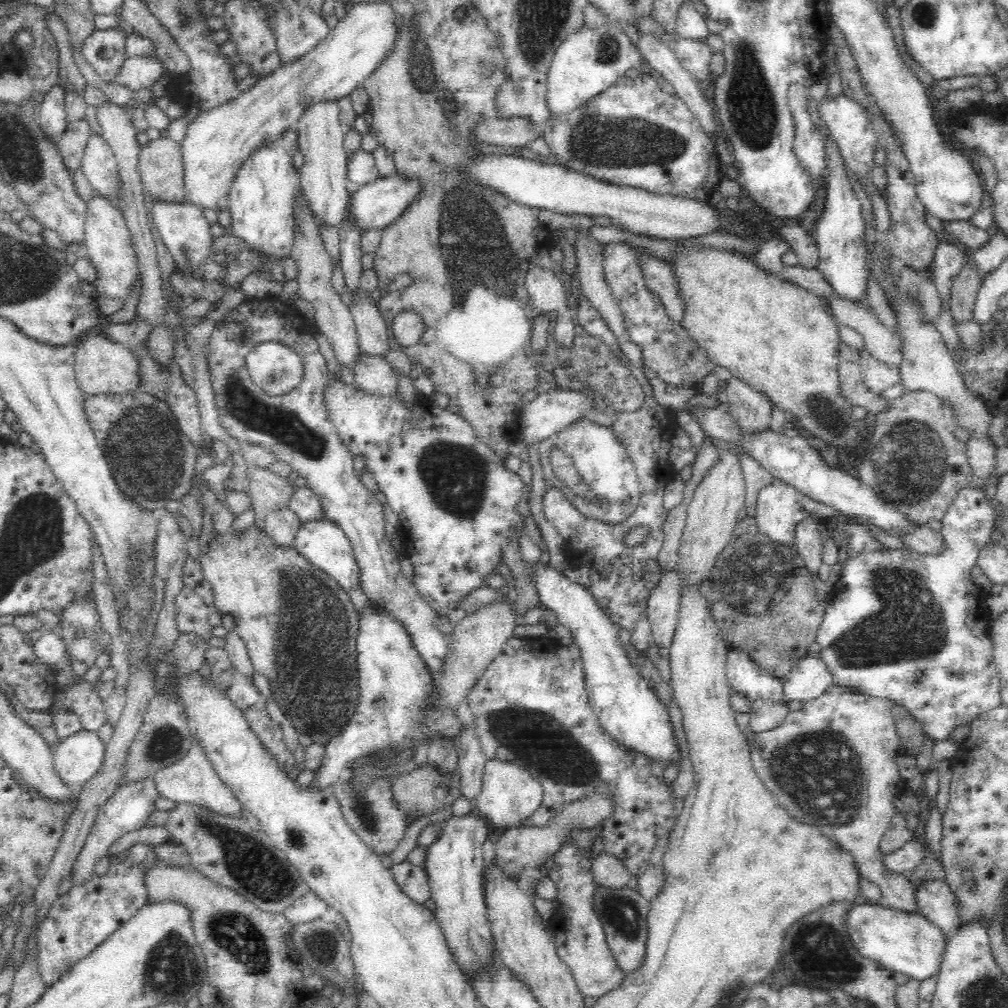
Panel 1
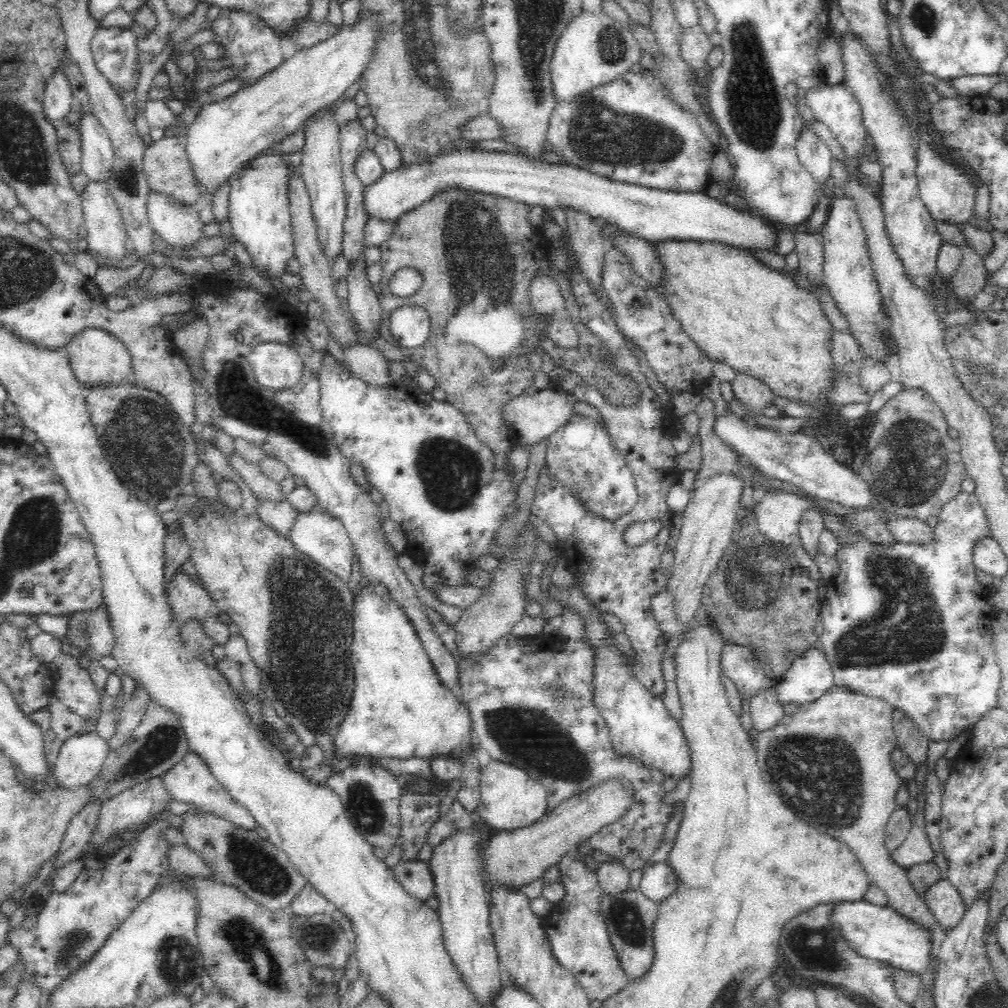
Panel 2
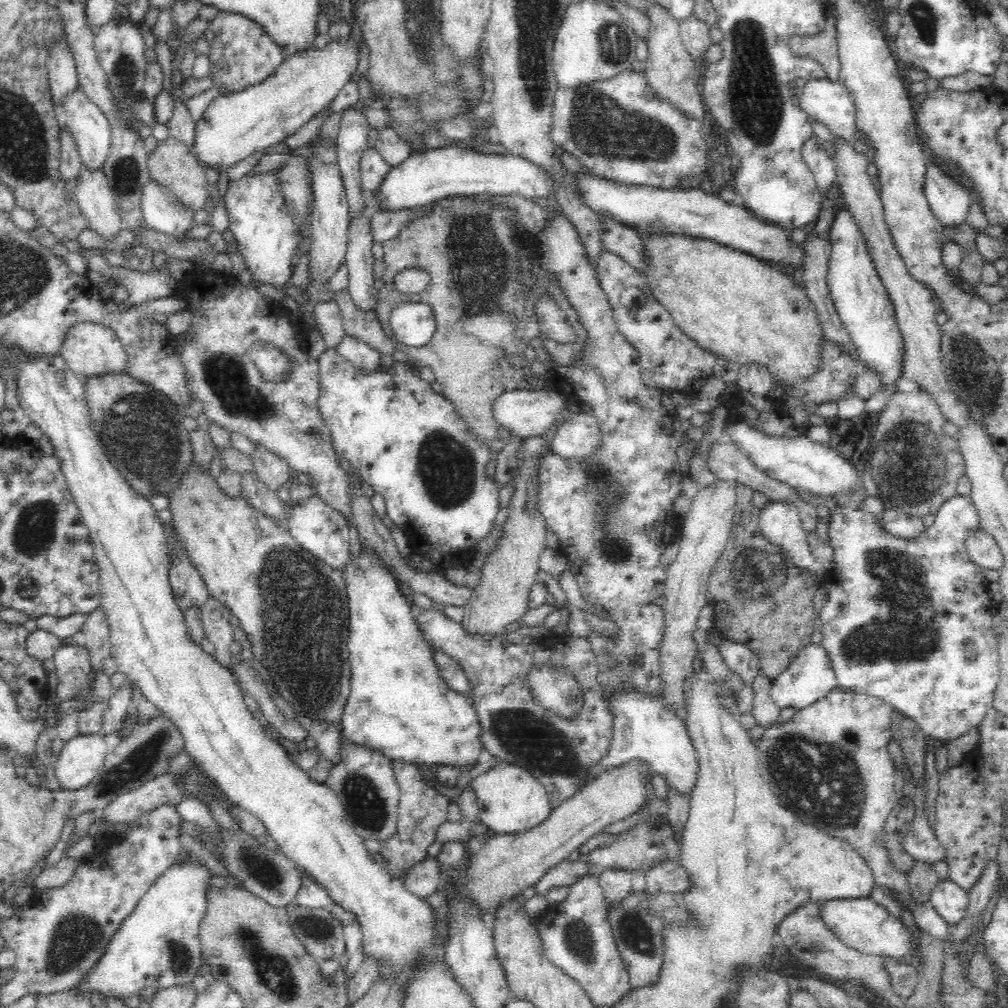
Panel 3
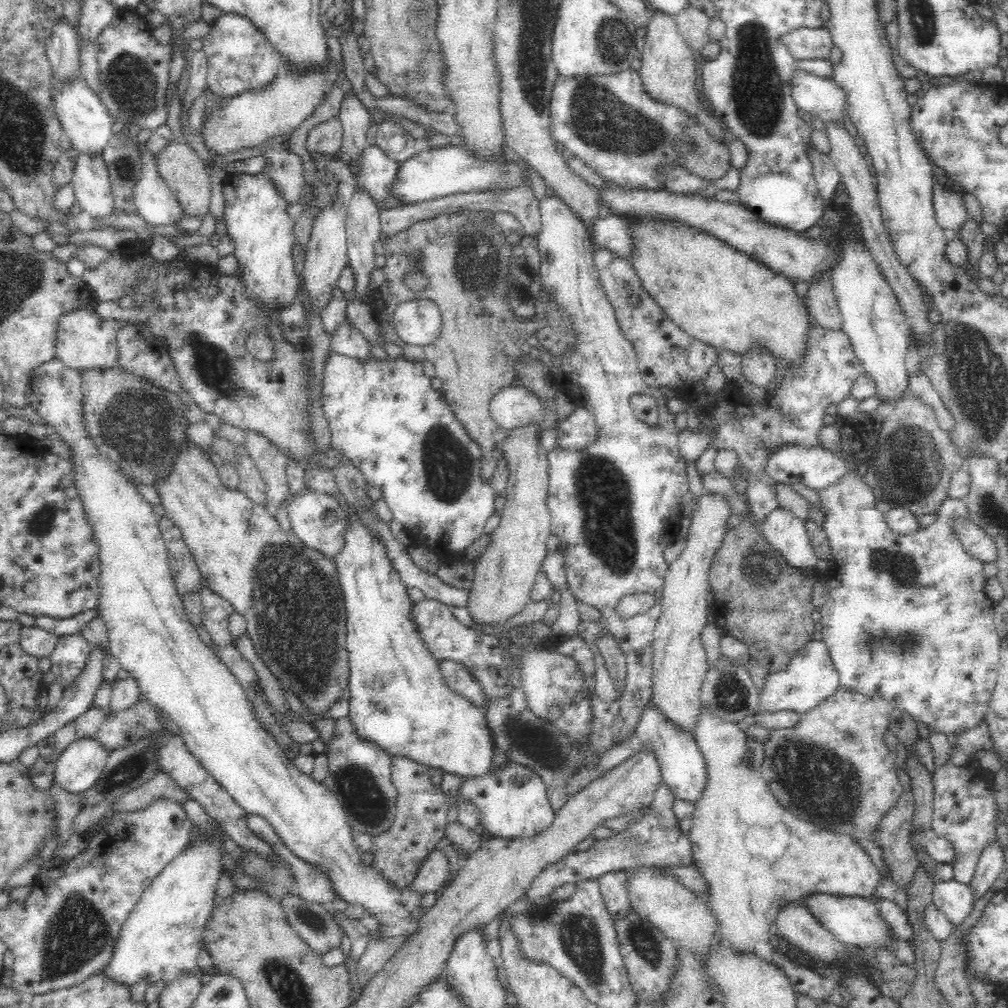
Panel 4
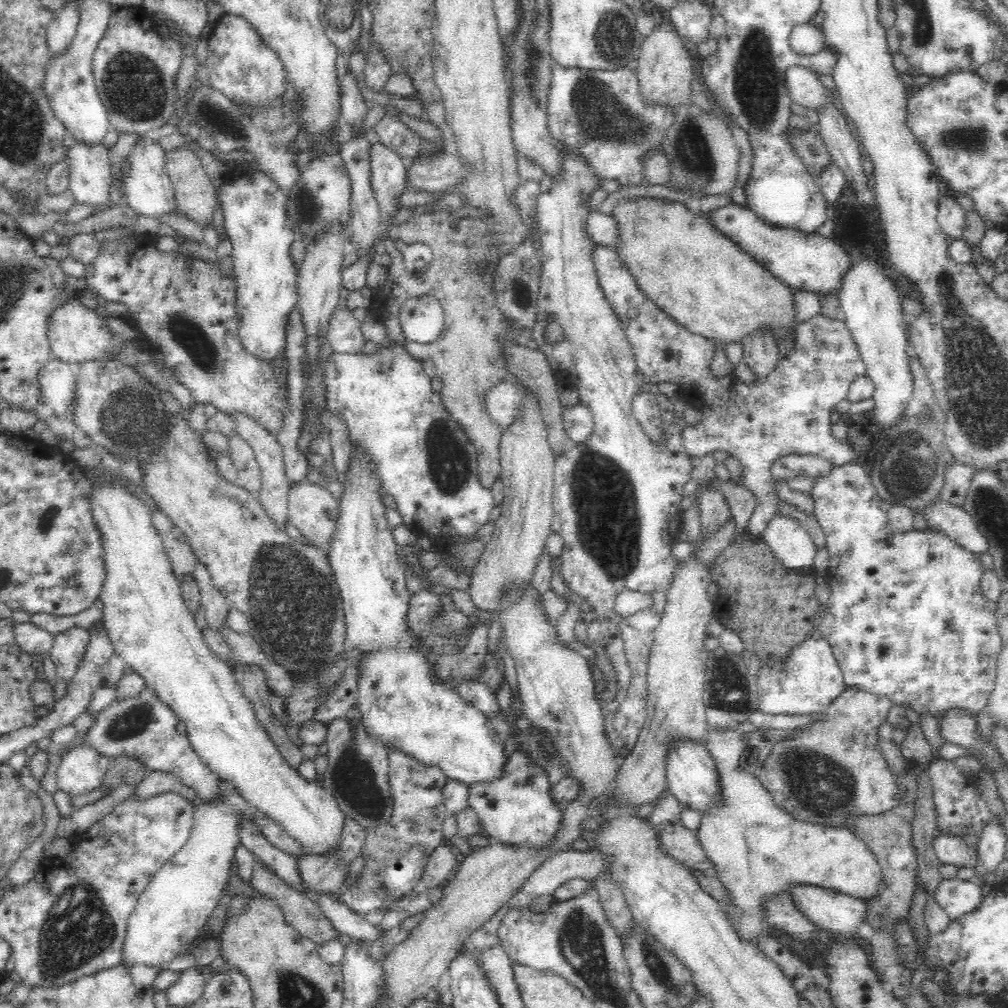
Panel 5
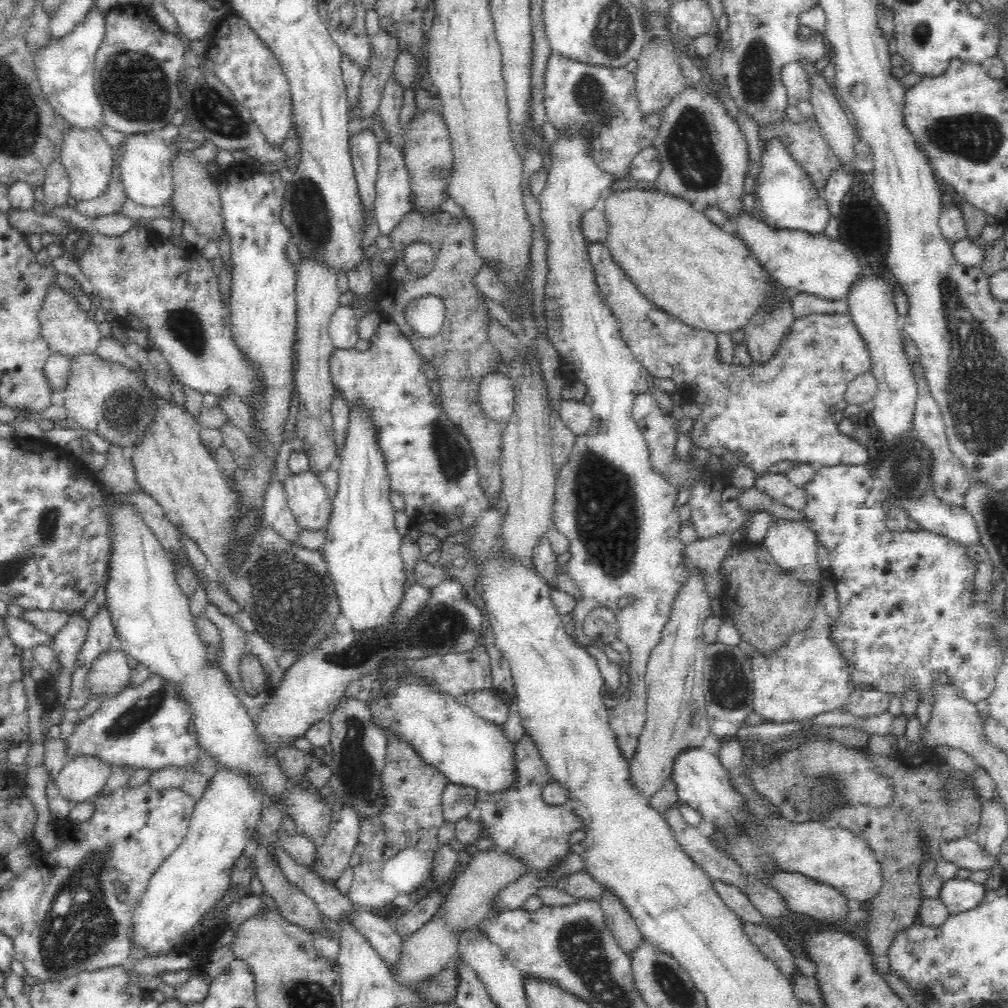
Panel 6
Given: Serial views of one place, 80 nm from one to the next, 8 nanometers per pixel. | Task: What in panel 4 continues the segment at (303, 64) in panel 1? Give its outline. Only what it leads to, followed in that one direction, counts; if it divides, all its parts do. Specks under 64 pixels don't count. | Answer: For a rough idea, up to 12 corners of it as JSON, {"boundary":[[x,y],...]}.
{"boundary":[[285,64],[256,92],[203,122],[207,150],[226,155],[291,134],[338,80]]}

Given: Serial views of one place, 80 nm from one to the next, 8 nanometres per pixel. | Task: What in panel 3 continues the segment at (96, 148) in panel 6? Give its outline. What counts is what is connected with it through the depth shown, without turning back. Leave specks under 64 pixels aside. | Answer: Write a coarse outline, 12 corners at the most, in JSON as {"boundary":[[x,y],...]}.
{"boundary":[[80,167],[72,196],[102,238],[124,227],[103,168]]}

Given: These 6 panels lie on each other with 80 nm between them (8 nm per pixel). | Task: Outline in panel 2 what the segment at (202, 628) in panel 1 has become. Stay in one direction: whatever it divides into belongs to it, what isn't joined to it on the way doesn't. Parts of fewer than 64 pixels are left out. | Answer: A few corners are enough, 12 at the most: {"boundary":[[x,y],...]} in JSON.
{"boundary":[[181,567],[167,595],[180,626],[213,606],[204,583]]}

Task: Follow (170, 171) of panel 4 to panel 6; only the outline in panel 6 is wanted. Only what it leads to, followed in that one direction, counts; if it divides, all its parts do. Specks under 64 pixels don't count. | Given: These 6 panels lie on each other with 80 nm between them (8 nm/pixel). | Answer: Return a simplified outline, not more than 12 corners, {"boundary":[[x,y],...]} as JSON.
{"boundary":[[173,160],[174,212],[220,245],[221,198],[205,164]]}

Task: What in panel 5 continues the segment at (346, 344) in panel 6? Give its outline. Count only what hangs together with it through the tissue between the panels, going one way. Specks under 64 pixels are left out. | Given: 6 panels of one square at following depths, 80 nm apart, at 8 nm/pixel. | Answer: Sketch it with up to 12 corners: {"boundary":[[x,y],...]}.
{"boundary":[[338,308],[326,334],[330,348],[361,353],[365,341],[352,309]]}

